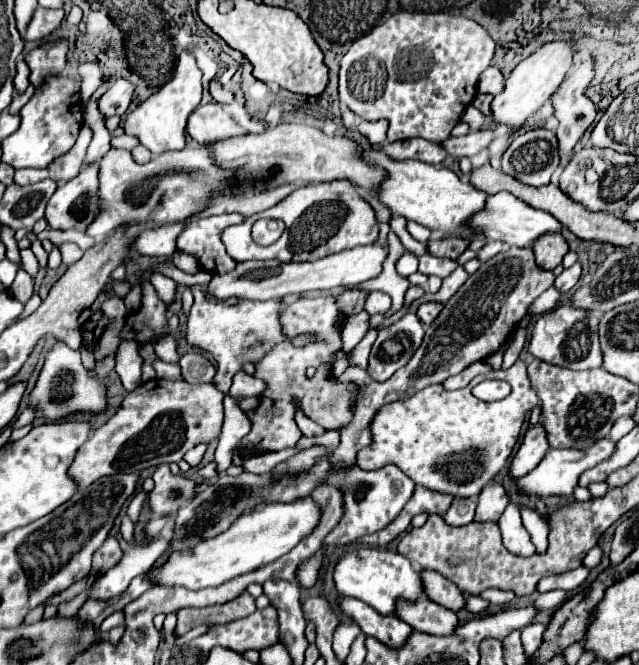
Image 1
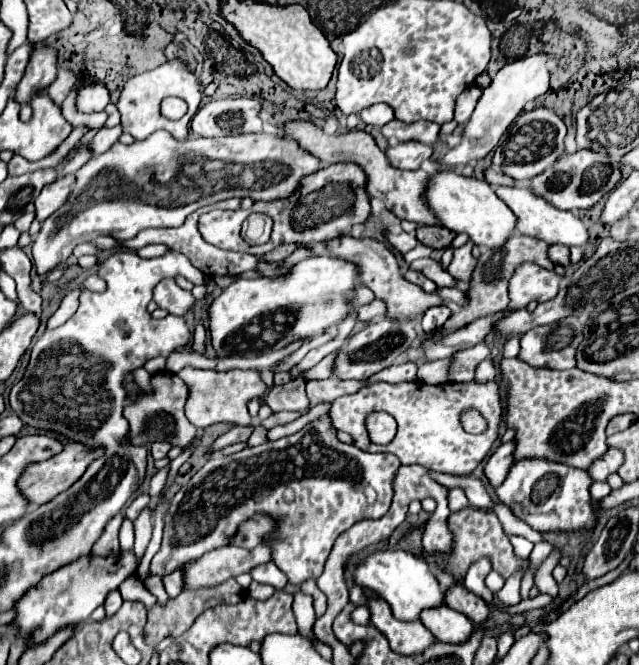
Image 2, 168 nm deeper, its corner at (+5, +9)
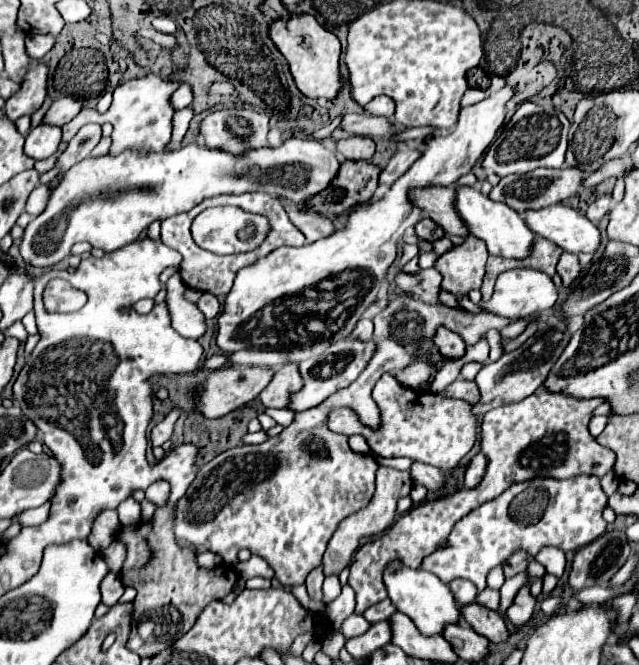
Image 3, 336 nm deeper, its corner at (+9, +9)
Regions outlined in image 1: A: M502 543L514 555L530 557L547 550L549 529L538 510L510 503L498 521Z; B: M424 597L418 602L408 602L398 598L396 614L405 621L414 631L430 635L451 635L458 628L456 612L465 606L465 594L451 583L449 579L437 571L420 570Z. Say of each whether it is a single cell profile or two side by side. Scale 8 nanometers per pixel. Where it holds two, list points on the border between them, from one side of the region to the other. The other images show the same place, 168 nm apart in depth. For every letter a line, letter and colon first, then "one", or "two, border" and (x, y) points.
A: two, border (518, 506), (522, 525), (536, 551)
B: two, border (424, 596), (426, 595), (438, 604), (456, 611)

